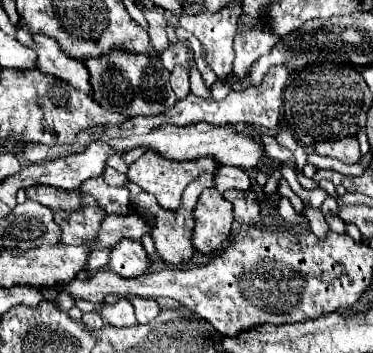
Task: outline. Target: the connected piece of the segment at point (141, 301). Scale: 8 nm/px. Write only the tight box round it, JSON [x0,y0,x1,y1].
[129,298,161,324]

